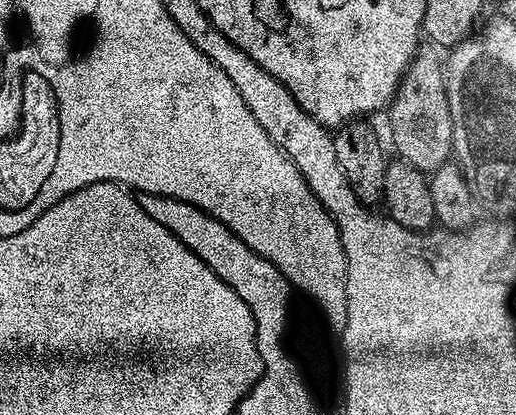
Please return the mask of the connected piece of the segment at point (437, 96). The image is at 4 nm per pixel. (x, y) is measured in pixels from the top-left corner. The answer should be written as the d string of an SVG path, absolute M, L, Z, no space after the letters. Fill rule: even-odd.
M424 53L414 55L387 108L389 135L398 160L422 173L433 172L448 160L452 152L451 117L448 116L441 69L440 58L432 59Z

